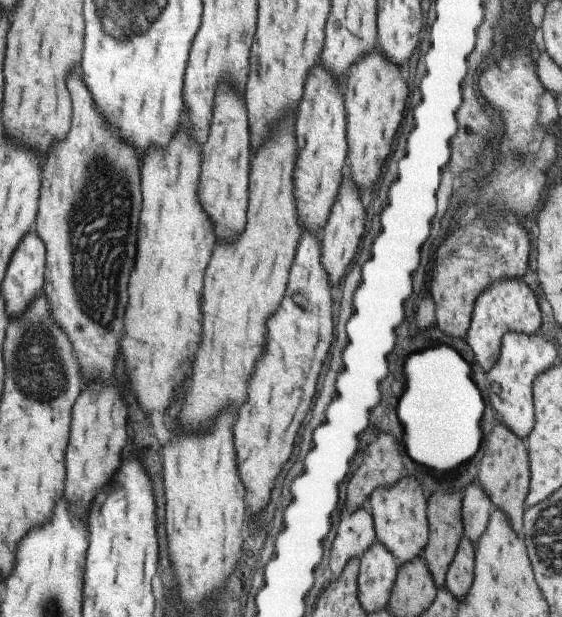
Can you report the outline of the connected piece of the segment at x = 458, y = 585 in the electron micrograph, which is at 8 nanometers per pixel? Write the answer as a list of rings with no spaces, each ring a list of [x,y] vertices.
[[[461,536],[457,551],[445,574],[444,588],[458,601],[465,597],[473,581],[474,547]]]

